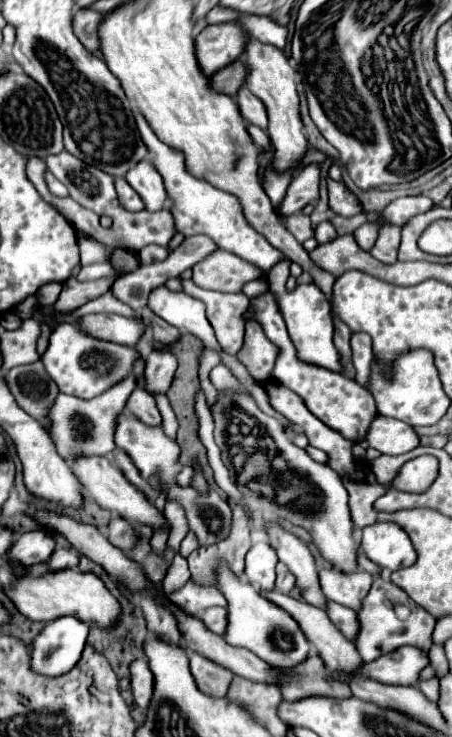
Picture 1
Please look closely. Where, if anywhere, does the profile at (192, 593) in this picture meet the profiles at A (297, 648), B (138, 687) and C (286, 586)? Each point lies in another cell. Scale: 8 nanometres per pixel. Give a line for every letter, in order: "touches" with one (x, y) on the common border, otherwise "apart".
A: touches (223, 595)
B: apart
C: apart

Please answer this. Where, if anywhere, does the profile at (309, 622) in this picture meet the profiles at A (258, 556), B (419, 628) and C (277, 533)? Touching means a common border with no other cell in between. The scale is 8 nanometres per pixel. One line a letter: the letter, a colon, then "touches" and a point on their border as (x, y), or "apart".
A: touches (265, 590)
B: touches (357, 651)
C: touches (313, 605)

